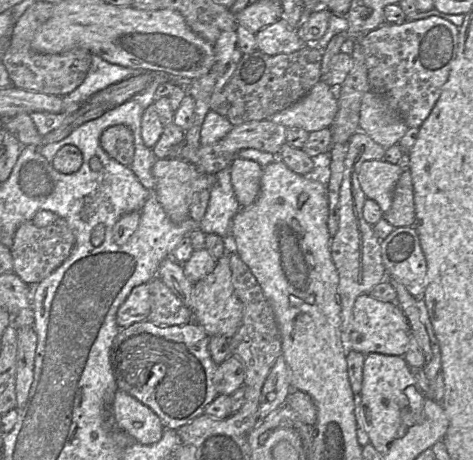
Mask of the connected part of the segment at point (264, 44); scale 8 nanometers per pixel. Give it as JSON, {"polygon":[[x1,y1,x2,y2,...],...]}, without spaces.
{"polygon":[[281,18,255,34,257,49,268,55,292,53,300,50,305,41,298,30,290,28]]}

